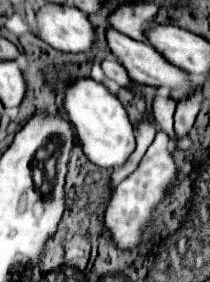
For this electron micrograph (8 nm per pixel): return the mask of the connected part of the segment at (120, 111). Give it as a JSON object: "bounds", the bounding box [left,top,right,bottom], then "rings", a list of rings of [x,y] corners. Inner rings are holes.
{"bounds":[62,77,136,169],"rings":[[[80,77],[64,87],[64,101],[62,111],[66,119],[70,121],[76,139],[84,151],[84,155],[98,167],[106,169],[118,169],[122,167],[130,153],[136,147],[132,123],[128,119],[126,109],[118,101],[116,95],[112,95],[102,83],[94,81],[92,77]]]}

